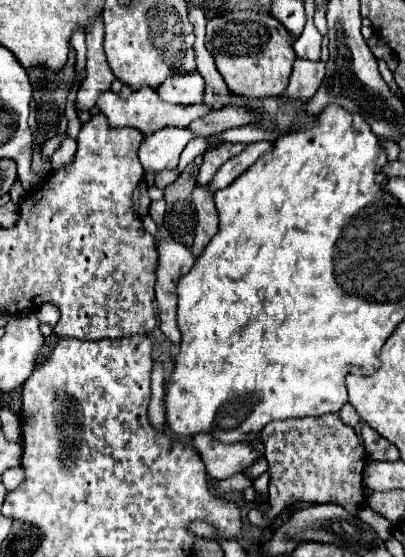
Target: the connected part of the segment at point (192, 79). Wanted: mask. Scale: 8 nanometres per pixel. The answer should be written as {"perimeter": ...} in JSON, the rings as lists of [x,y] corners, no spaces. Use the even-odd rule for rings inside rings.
{"perimeter":[[[199,72],[171,74],[155,92],[169,104],[199,104],[203,102],[203,78]]]}

